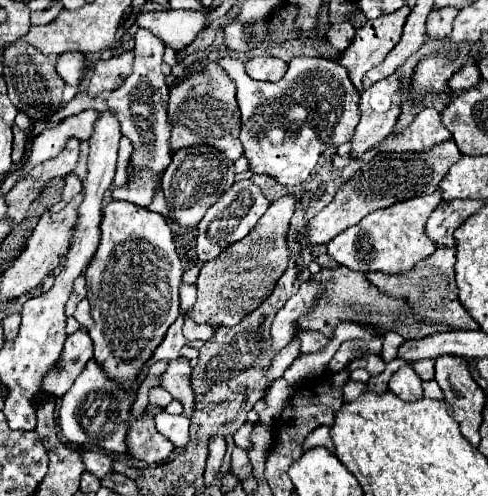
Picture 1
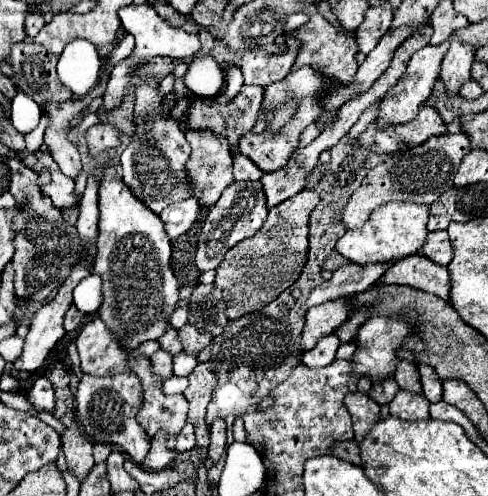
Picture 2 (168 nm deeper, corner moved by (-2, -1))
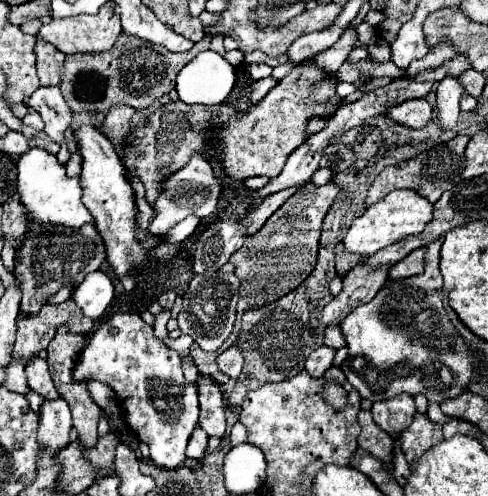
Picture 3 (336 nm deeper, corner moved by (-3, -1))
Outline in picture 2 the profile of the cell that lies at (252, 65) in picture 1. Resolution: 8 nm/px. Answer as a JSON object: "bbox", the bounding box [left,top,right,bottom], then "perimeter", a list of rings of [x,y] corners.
{"bbox":[241,45,297,87],"perimeter":[[[289,45],[289,51],[283,55],[271,55],[263,49],[251,49],[241,59],[241,71],[245,85],[267,87],[281,81],[295,63],[297,45]]]}

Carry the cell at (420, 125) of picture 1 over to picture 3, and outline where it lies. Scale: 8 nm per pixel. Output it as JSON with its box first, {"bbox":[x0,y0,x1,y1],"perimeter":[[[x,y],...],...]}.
{"bbox":[386,99,434,129],"perimeter":[[[410,99],[410,101],[404,101],[400,105],[394,105],[386,111],[386,115],[404,125],[404,127],[410,127],[410,129],[424,129],[432,117],[434,117],[434,111],[432,111],[432,105],[424,99]]]}

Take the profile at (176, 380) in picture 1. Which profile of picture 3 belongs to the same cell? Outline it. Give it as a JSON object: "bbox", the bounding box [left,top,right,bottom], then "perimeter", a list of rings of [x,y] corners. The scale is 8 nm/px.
{"bbox":[216,345,244,379],"perimeter":[[[234,345],[234,347],[226,349],[224,353],[218,355],[216,363],[224,375],[228,375],[230,379],[238,379],[242,373],[242,365],[244,365],[244,357],[240,353],[240,347]]]}

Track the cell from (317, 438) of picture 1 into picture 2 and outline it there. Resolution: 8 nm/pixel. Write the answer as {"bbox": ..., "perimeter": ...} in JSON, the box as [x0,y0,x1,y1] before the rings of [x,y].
{"bbox":[333,441,363,467],"perimeter":[[[341,441],[333,447],[333,455],[347,461],[347,463],[353,463],[357,467],[363,467],[363,461],[361,461],[361,455],[359,455],[359,445],[357,441]]]}

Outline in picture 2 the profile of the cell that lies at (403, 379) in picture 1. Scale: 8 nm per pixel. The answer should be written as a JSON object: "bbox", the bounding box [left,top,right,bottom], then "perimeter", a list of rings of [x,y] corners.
{"bbox":[389,389,429,421],"perimeter":[[[401,389],[391,401],[389,413],[403,421],[425,421],[429,419],[429,401],[425,395],[415,395]]]}

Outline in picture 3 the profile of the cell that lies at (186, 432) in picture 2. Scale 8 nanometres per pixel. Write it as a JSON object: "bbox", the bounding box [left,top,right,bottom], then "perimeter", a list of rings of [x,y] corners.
{"bbox":[186,427,208,459],"perimeter":[[[196,427],[190,441],[188,441],[188,447],[186,447],[186,455],[188,457],[194,457],[194,459],[202,459],[204,457],[204,449],[208,445],[208,435],[204,433],[204,429]]]}

